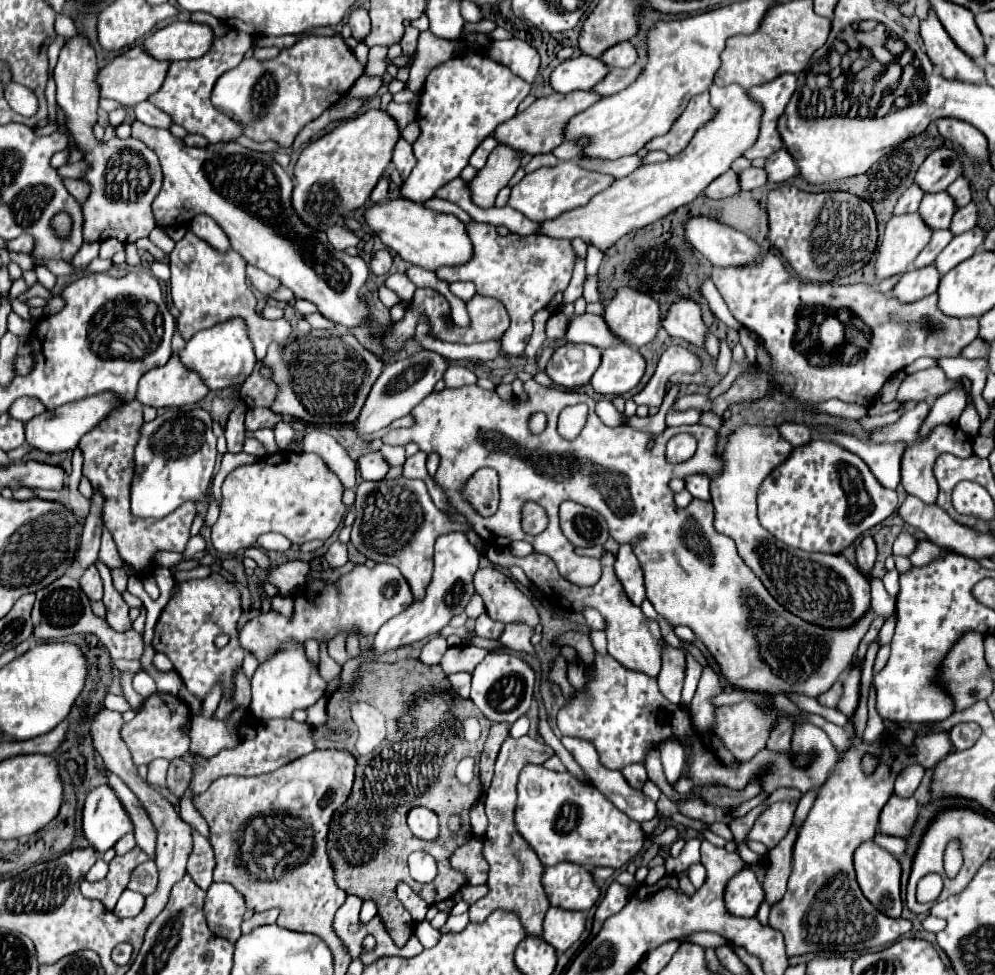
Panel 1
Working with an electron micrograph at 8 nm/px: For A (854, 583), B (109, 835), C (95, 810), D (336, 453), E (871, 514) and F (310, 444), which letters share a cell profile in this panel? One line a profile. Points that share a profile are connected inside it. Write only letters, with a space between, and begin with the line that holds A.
A
B C
D F
E

